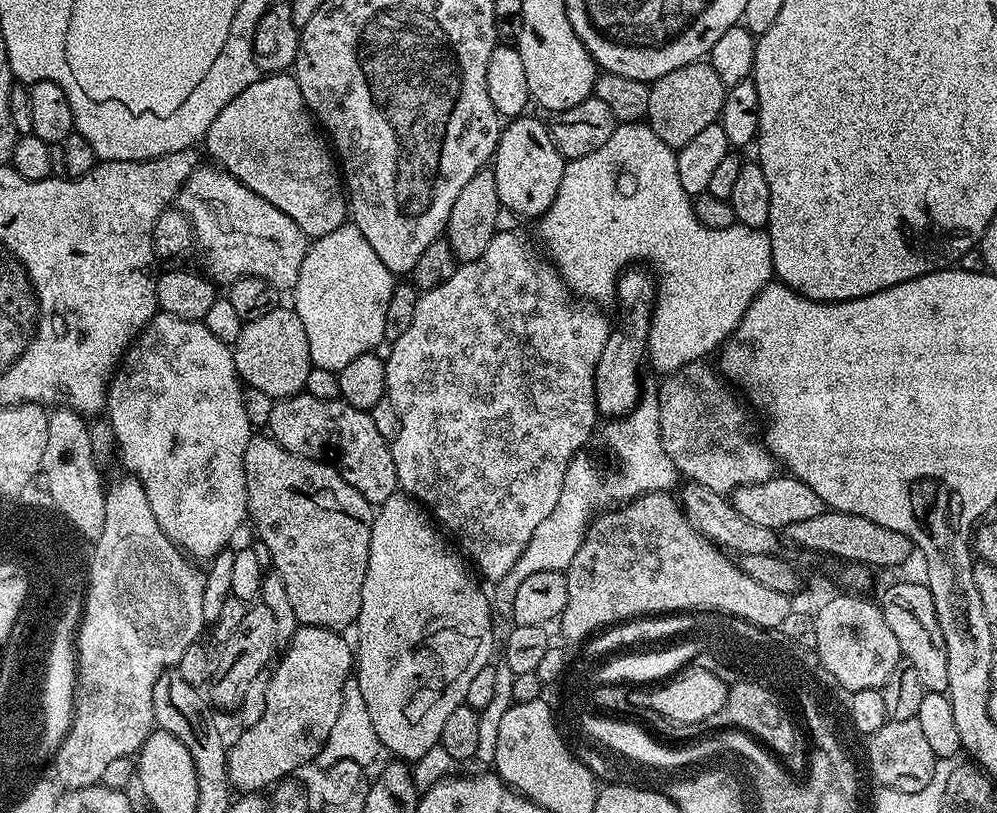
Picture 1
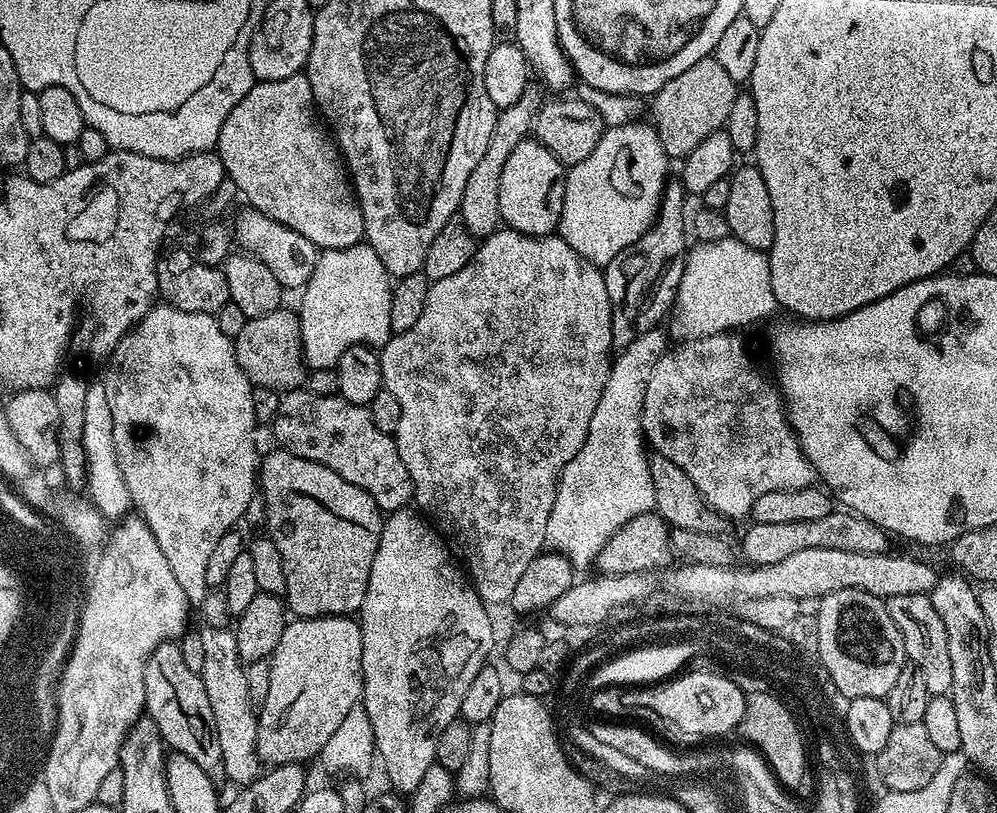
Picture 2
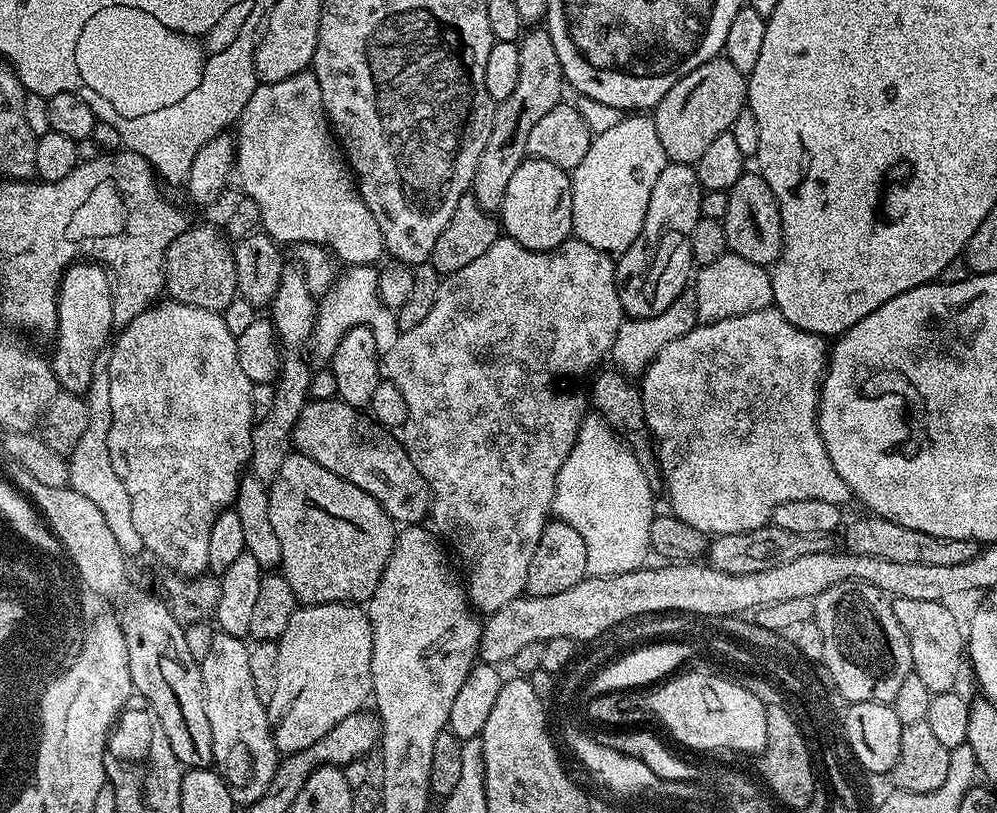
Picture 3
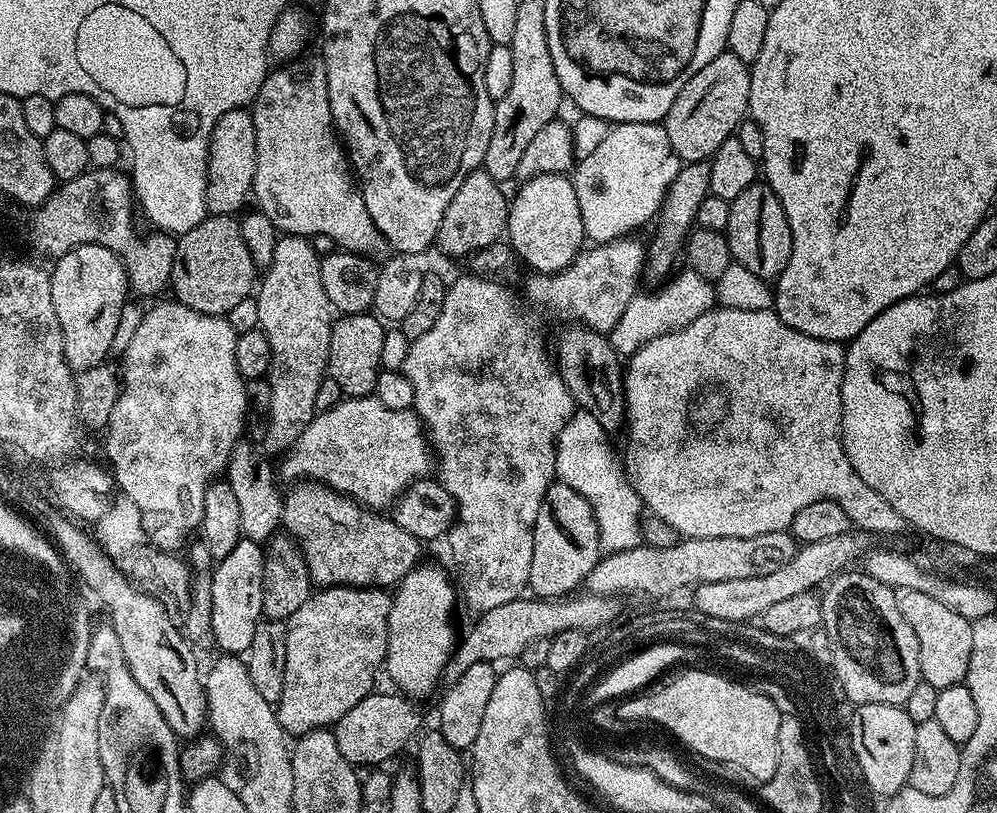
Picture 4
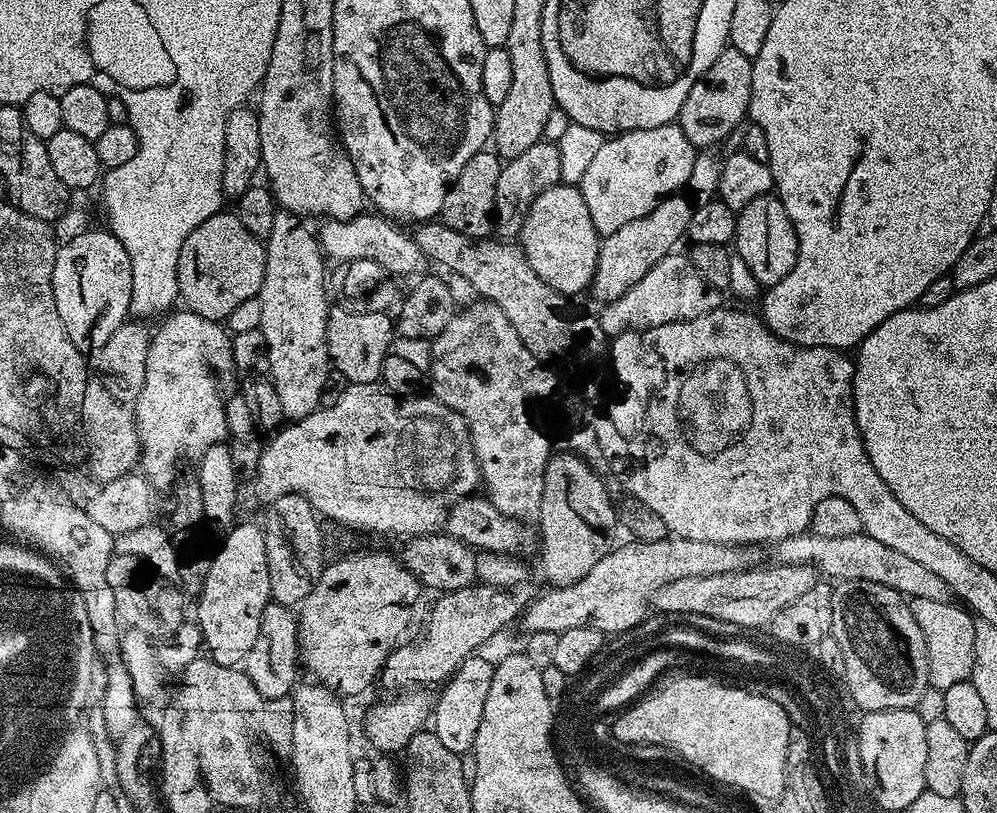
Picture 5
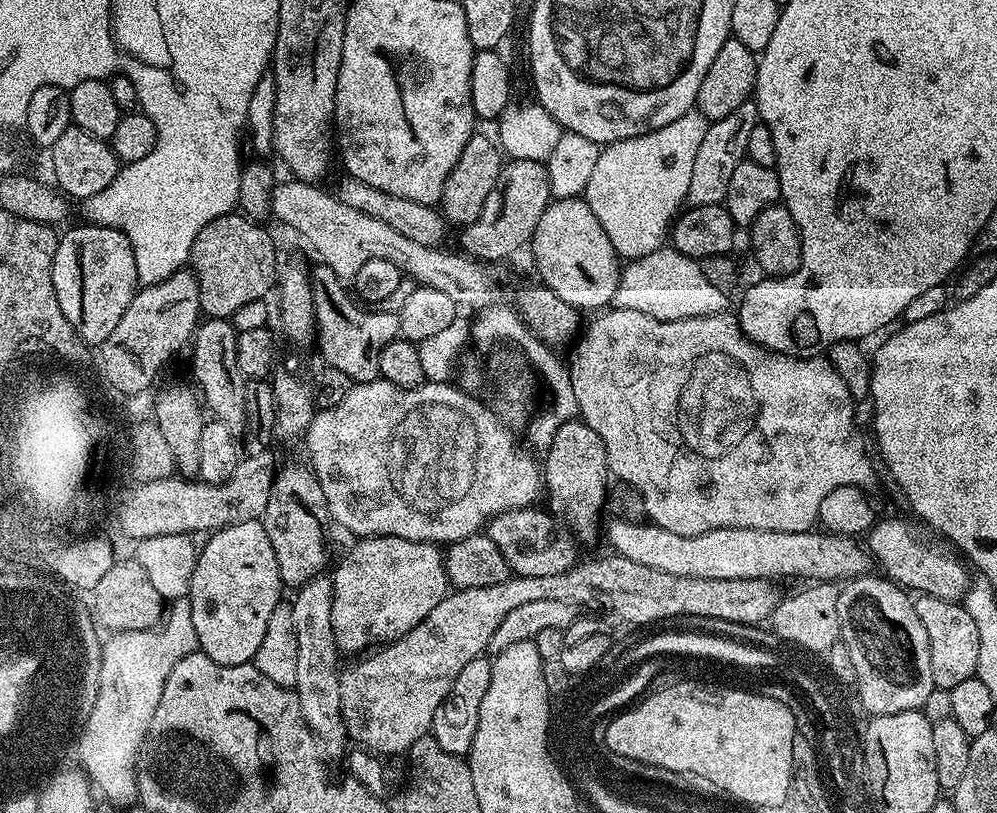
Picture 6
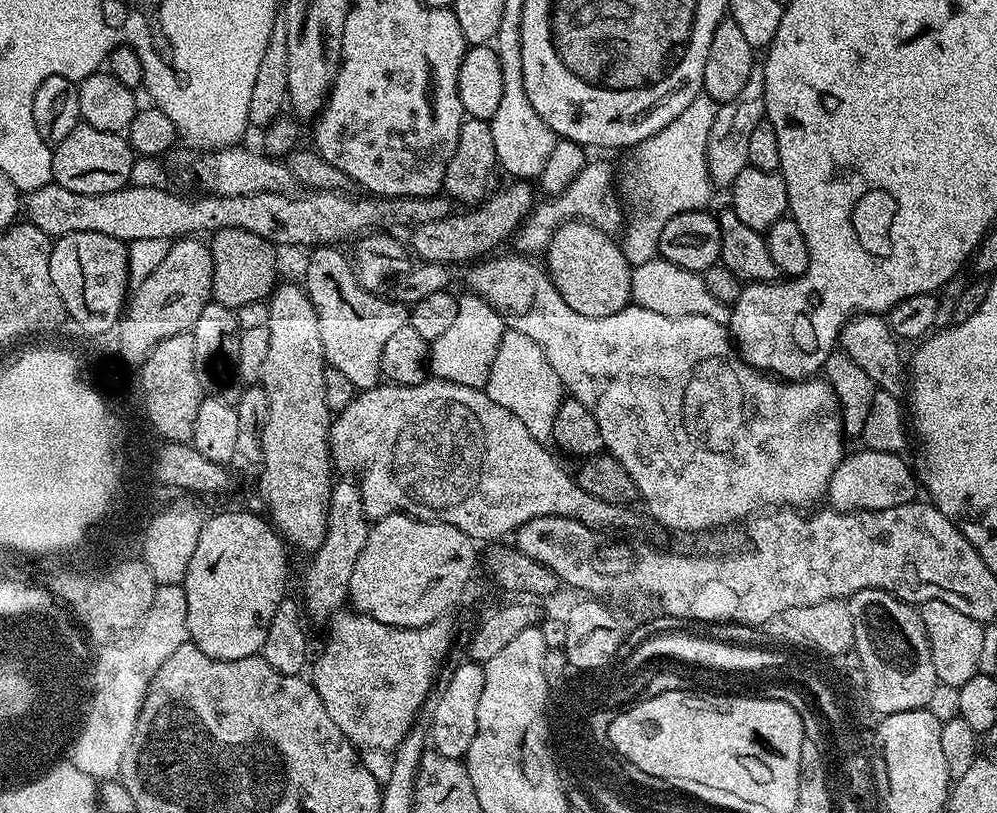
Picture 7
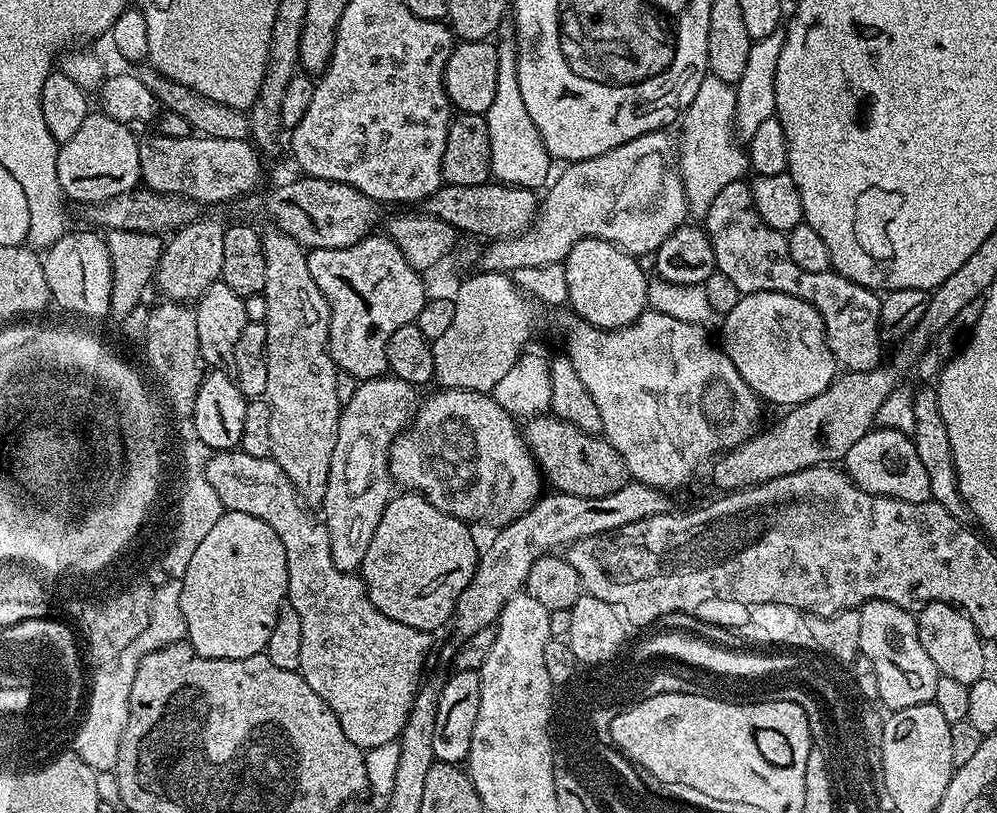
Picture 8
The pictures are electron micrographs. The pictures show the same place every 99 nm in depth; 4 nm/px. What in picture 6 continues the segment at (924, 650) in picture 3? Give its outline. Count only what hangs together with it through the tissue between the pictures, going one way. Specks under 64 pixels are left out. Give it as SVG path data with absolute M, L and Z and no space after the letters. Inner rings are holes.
M921 595L915 597L914 603L918 618L922 618L922 626L926 626L926 638L930 638L930 670L934 670L936 687L951 690L966 682L966 678L975 676L978 666L978 625L970 614L966 614L963 603Z

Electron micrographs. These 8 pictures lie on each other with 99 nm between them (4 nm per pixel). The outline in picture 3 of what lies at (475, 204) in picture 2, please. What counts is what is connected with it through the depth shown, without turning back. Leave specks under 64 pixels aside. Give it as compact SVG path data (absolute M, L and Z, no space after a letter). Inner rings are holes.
M529 27L518 43L518 83L510 98L495 105L490 138L486 138L486 150L482 150L482 158L478 158L470 189L470 195L493 214L499 213L506 185L514 170L518 170L518 166L528 156L526 141L530 138L530 129L565 99L566 81L562 62L558 62L558 50L554 50L554 42L547 27Z

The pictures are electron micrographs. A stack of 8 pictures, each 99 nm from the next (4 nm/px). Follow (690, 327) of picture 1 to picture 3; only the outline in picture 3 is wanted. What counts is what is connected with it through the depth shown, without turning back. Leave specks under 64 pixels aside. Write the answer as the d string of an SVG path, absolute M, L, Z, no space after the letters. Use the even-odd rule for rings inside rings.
M632 114L622 118L618 126L605 132L593 135L590 150L586 150L586 158L571 169L572 178L572 231L575 239L594 246L594 250L609 254L621 254L638 238L646 218L647 206L650 203L654 182L663 168L669 164L668 155L662 150L662 142L658 138L658 130L651 119L644 114ZM725 254L718 258L718 262L703 265L695 273L694 291L696 314L704 322L734 318L738 314L750 314L754 310L773 307L772 277L769 269L763 264L746 262L746 258L741 256Z

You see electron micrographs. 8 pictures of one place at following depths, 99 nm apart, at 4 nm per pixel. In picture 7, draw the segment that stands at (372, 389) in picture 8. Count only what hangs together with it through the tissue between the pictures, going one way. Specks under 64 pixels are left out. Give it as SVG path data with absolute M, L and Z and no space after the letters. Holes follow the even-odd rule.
M337 479L332 485L332 497L328 503L328 525L326 538L322 546L311 557L312 565L304 578L304 596L302 604L317 616L321 622L327 621L333 614L341 611L348 600L350 574L354 574L354 565L358 562L358 554L362 554L362 546L366 546L366 538L370 521L364 515L364 503L360 497L359 483Z

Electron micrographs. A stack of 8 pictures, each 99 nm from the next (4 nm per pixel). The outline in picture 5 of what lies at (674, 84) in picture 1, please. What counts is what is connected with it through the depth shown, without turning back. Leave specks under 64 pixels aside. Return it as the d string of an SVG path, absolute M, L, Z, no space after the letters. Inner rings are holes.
M725 46L704 77L694 82L690 94L686 94L686 102L682 102L678 123L696 149L711 149L716 146L712 144L726 139L736 127L739 129L745 123L751 89L752 60L746 54L738 54L738 50Z

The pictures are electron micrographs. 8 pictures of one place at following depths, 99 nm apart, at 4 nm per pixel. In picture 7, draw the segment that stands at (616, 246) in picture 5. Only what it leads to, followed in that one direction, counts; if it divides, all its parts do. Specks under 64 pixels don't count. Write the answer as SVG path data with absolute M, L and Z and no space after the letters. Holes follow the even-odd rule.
M754 70L742 89L730 102L719 105L716 109L714 126L710 128L708 139L708 173L712 175L712 183L717 189L727 189L742 174L744 168L749 167L750 134L758 122L766 119L764 114L764 74Z

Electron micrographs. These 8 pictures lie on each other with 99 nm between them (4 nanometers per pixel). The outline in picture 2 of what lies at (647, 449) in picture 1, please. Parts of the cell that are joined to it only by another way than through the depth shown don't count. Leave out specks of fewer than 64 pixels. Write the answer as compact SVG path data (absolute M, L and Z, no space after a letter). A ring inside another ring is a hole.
M659 326L647 330L644 334L639 334L638 338L635 338L628 346L619 349L615 353L614 359L611 361L608 369L608 377L606 378L606 386L602 390L602 398L598 398L598 407L594 409L594 418L590 418L590 430L586 430L586 442L582 442L582 450L578 450L578 454L574 454L574 458L570 458L570 462L562 470L560 481L556 487L554 510L550 510L550 518L546 518L546 538L544 542L551 551L560 552L563 556L567 556L568 561L572 563L573 569L580 570L580 568L588 567L591 569L595 565L602 546L606 546L606 542L610 542L610 538L615 534L617 526L653 511L656 507L656 503L654 502L654 482L650 482L650 466L648 465L650 456L649 453L644 453L644 448L646 449L644 399L646 398L646 382L650 382L650 370L654 370L654 366L658 366L658 358L662 358L669 347L669 333Z

